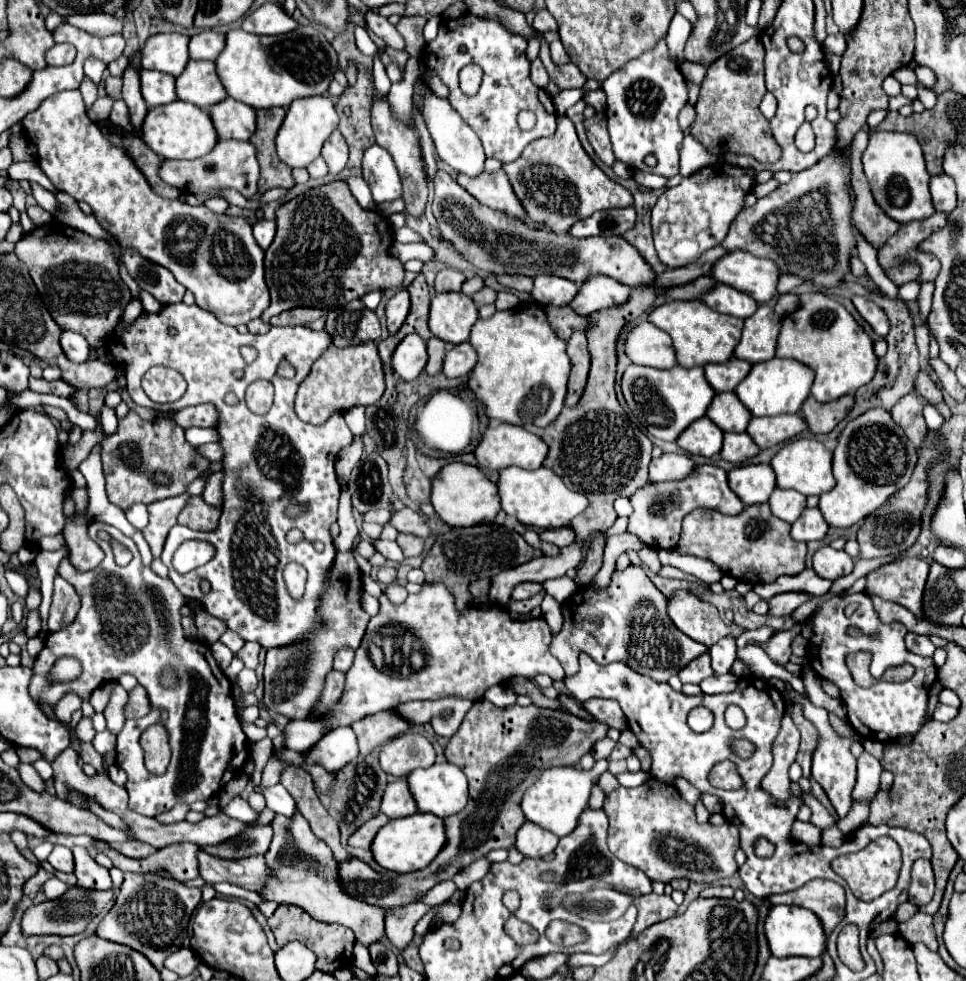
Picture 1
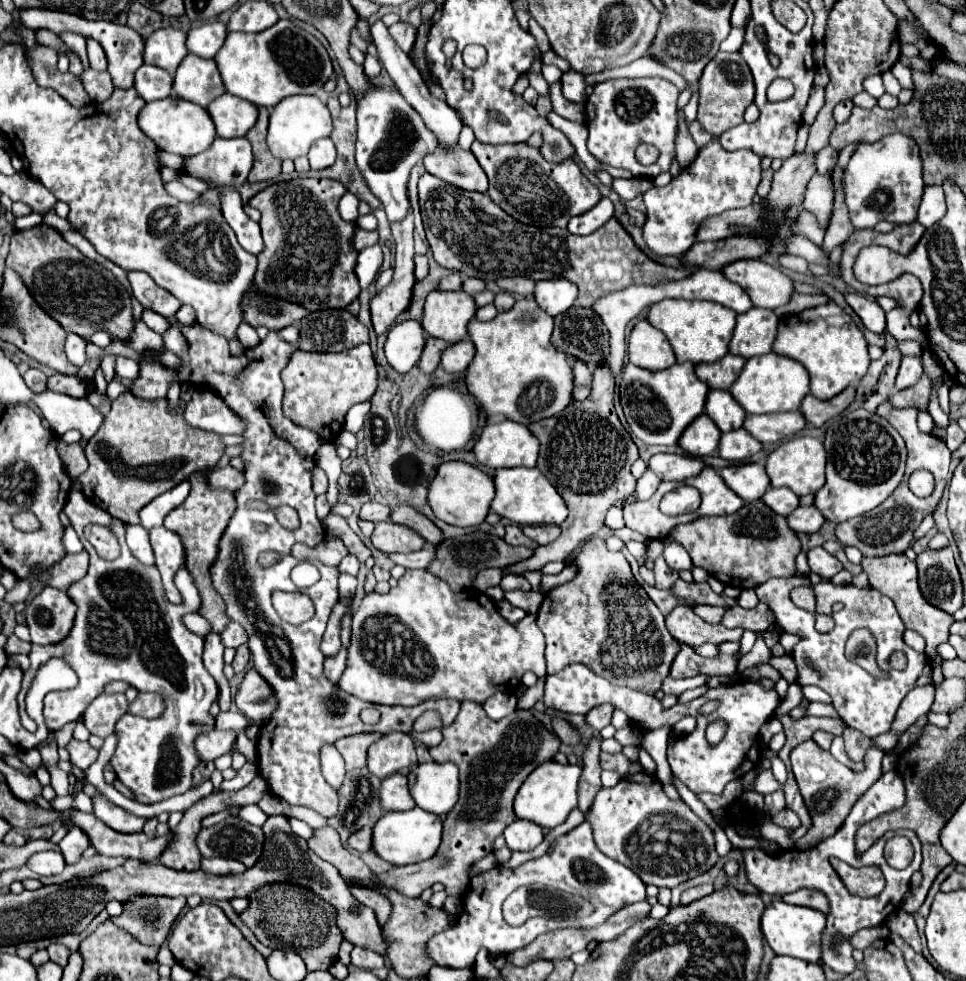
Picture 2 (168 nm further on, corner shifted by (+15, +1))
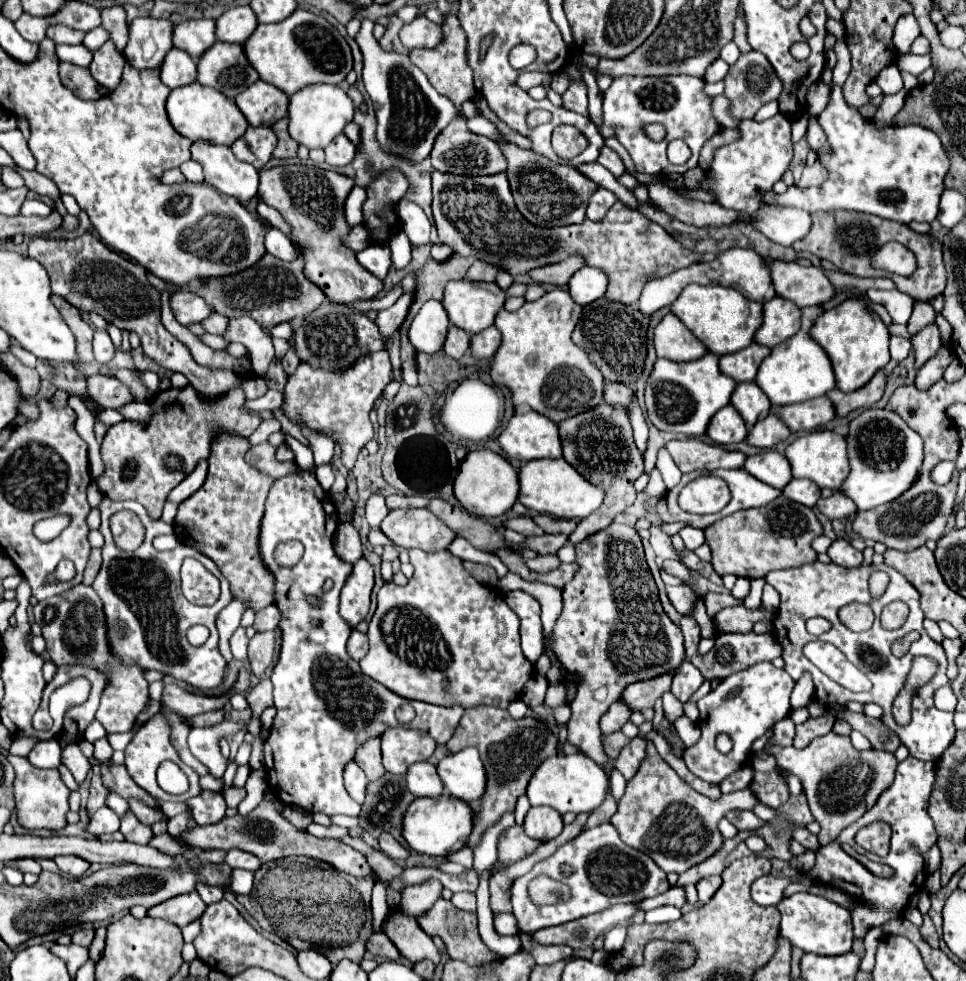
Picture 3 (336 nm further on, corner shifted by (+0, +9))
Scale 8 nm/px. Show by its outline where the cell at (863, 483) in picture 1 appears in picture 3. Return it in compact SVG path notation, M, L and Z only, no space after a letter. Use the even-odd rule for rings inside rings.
M868 408L850 422L848 456L852 470L840 492L852 498L858 510L872 510L896 500L916 482L924 460L924 442L896 412Z

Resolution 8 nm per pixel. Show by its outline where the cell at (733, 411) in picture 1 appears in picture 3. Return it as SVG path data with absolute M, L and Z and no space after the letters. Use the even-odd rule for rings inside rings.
M756 382L738 384L732 394L732 406L740 412L748 428L752 428L758 420L764 420L770 412L770 402Z

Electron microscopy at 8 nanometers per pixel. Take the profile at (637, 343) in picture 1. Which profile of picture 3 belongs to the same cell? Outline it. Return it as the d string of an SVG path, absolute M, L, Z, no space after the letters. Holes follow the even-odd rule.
M666 314L656 326L654 348L658 358L668 358L674 362L692 362L708 354L704 344L674 314Z

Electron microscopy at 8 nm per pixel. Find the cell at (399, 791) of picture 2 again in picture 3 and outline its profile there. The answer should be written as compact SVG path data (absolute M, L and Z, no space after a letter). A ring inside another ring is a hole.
M416 762L410 766L406 774L408 790L420 798L420 796L440 796L444 792L444 784L440 784L440 776L436 772L436 766L432 762Z

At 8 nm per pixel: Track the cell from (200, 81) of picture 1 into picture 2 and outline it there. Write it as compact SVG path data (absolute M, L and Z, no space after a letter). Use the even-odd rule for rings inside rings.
M187 54L173 78L173 92L199 106L207 106L215 98L219 98L225 88L215 66L215 60L205 60L193 54Z

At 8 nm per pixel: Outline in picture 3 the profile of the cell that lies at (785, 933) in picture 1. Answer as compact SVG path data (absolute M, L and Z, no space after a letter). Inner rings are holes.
M798 892L794 896L784 898L778 904L778 910L782 914L780 934L788 938L794 946L802 948L804 952L822 954L822 956L838 956L852 950L852 942L854 942L852 916L848 910L844 910L836 902L830 902L810 892Z

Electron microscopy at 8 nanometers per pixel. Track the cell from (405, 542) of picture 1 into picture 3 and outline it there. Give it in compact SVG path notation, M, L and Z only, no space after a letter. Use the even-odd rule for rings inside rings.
M428 508L390 510L380 528L396 546L420 548L426 552L446 550L456 538L456 532L452 532L440 518L428 512Z

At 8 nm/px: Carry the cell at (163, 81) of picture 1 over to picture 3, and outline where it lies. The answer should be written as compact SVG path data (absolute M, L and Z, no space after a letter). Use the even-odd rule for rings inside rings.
M172 48L166 54L160 70L160 78L168 88L186 86L196 80L196 62L180 48Z

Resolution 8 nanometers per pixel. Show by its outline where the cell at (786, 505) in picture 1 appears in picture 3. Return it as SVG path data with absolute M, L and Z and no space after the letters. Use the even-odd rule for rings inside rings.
M792 478L790 484L782 490L782 494L786 498L790 498L792 502L800 502L804 506L816 506L816 502L820 500L820 488L816 484L812 484L812 480L798 480Z

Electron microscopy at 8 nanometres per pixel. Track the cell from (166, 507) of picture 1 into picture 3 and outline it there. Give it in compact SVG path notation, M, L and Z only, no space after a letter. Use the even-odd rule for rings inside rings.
M202 460L202 462L194 468L194 472L192 472L188 478L184 478L184 480L170 492L168 500L180 504L180 502L184 502L186 498L190 498L190 496L204 484L206 472L208 472L208 464Z

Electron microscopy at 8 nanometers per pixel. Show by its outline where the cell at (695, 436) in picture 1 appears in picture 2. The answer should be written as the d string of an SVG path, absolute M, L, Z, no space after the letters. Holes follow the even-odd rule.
M701 414L697 420L693 420L693 424L689 424L689 428L685 428L685 432L681 434L679 446L687 454L699 458L699 456L717 452L719 436L721 436L721 430L713 424L713 420L709 420L707 414Z

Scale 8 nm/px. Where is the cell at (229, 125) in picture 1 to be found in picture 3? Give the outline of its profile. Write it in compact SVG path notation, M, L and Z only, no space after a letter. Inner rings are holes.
M264 80L254 82L246 92L236 96L236 106L248 118L250 126L272 126L288 114L290 98Z

